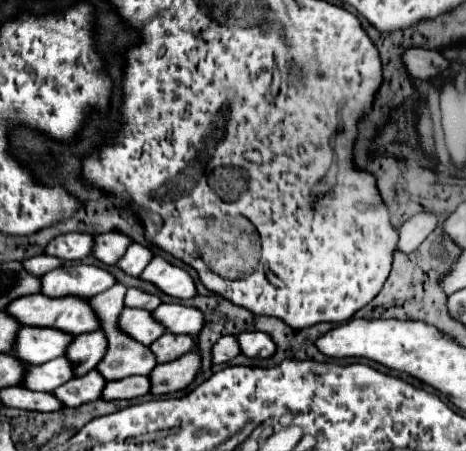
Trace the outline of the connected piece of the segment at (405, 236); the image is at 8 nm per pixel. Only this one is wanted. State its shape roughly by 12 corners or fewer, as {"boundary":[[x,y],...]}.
{"boundary":[[417,213],[399,227],[397,251],[411,253],[435,231],[435,213]]}

